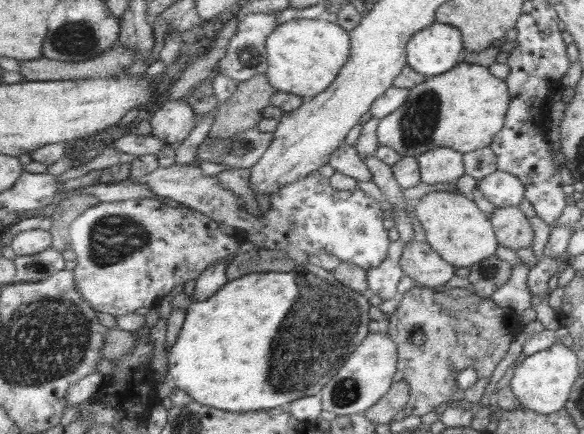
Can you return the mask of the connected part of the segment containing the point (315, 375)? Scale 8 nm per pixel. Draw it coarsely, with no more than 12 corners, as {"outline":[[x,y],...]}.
{"outline":[[311,262],[189,306],[169,380],[230,412],[320,395],[369,294]]}

